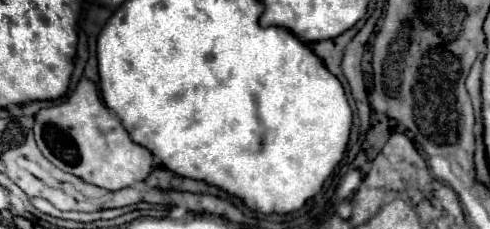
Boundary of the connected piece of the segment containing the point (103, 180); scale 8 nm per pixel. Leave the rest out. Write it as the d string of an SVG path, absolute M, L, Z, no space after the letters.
M81 77L77 89L67 101L41 109L35 115L33 131L43 157L47 157L55 167L109 191L133 187L153 169L153 155L131 141L119 117L105 107L95 83L87 77Z

